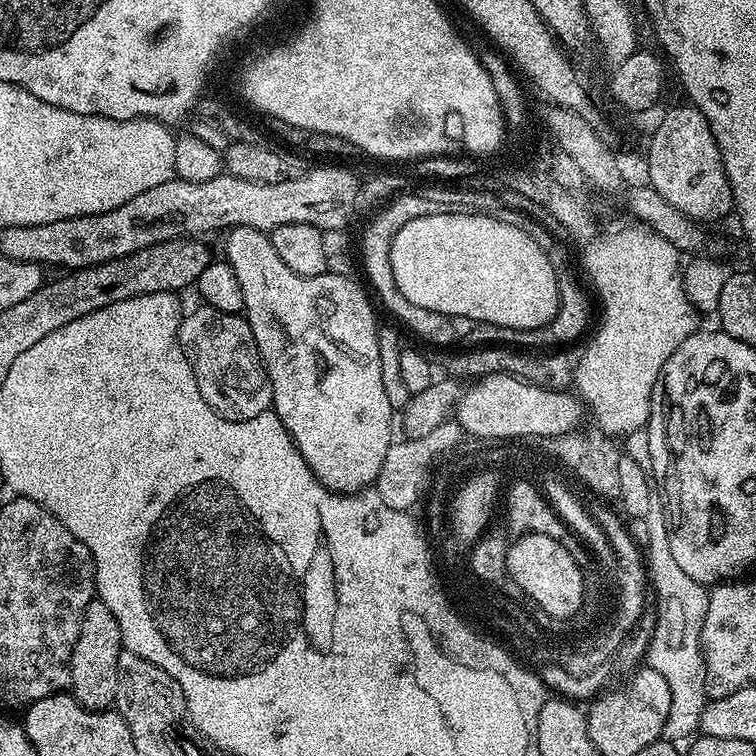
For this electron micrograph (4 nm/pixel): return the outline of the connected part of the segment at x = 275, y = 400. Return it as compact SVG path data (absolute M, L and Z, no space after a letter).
M233 228L227 233L228 241L224 244L223 255L228 265L234 270L238 283L242 286L242 298L244 299L243 315L248 321L250 330L254 334L254 342L258 342L260 357L264 368L268 371L268 381L272 387L271 411L278 414L282 426L290 434L294 446L302 454L306 466L310 466L312 473L318 478L322 486L326 486L329 492L341 494L359 494L368 485L373 485L378 478L378 470L382 470L382 458L386 458L386 450L394 443L392 436L392 416L394 409L390 406L390 398L386 398L386 390L382 386L382 362L378 362L378 323L376 324L376 312L372 309L373 301L369 293L359 288L352 281L351 275L339 276L329 271L317 276L303 276L294 274L282 258L278 258L278 250L274 250L271 235L267 232L259 232L253 228Z

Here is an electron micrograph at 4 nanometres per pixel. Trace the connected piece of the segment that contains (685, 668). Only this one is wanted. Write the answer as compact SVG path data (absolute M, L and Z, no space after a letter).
M653 498L650 502L650 514L646 518L649 524L649 544L646 547L647 579L651 591L656 591L656 625L649 640L646 664L658 670L670 686L670 714L666 716L663 739L673 742L687 741L700 732L700 719L706 701L706 666L704 648L700 645L702 624L706 622L708 592L705 585L694 582L678 567L674 554L670 554L668 537L668 515L664 512L663 499Z

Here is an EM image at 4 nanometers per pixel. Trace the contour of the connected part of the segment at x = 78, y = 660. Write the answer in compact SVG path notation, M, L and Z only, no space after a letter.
M93 598L82 614L78 638L74 642L70 658L70 692L82 707L92 712L103 712L115 705L118 694L118 658L121 651L122 634L118 618L110 614L110 606L106 606L106 602Z

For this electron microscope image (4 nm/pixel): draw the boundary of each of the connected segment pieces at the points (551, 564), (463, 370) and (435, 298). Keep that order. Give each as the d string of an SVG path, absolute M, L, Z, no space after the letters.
M527 533L510 544L508 556L504 560L507 579L512 580L516 586L520 587L529 601L548 608L548 612L556 612L556 616L569 616L572 609L583 607L584 568L572 557L572 552L566 550L560 542L546 537L545 534Z
M476 346L472 352L456 352L444 360L444 368L449 377L472 376L479 378L490 374L506 374L519 380L527 380L534 386L549 388L555 392L563 392L573 387L575 371L581 356L581 349L576 346L564 346L559 350L548 350L537 354L532 350L517 350L507 346Z
M482 212L444 213L430 214L406 222L406 226L402 226L398 230L398 234L394 234L390 246L390 266L392 267L392 277L396 283L396 291L404 295L410 302L414 302L414 306L422 306L426 310L434 310L447 316L465 316L474 322L513 328L519 332L529 332L549 324L556 316L556 311L560 305L560 285L556 282L556 272L548 261L548 255L544 253L544 245L540 241L530 238L530 234L526 234L526 230L522 230L519 223L512 221L511 224L508 220L499 220L500 218L499 215Z

